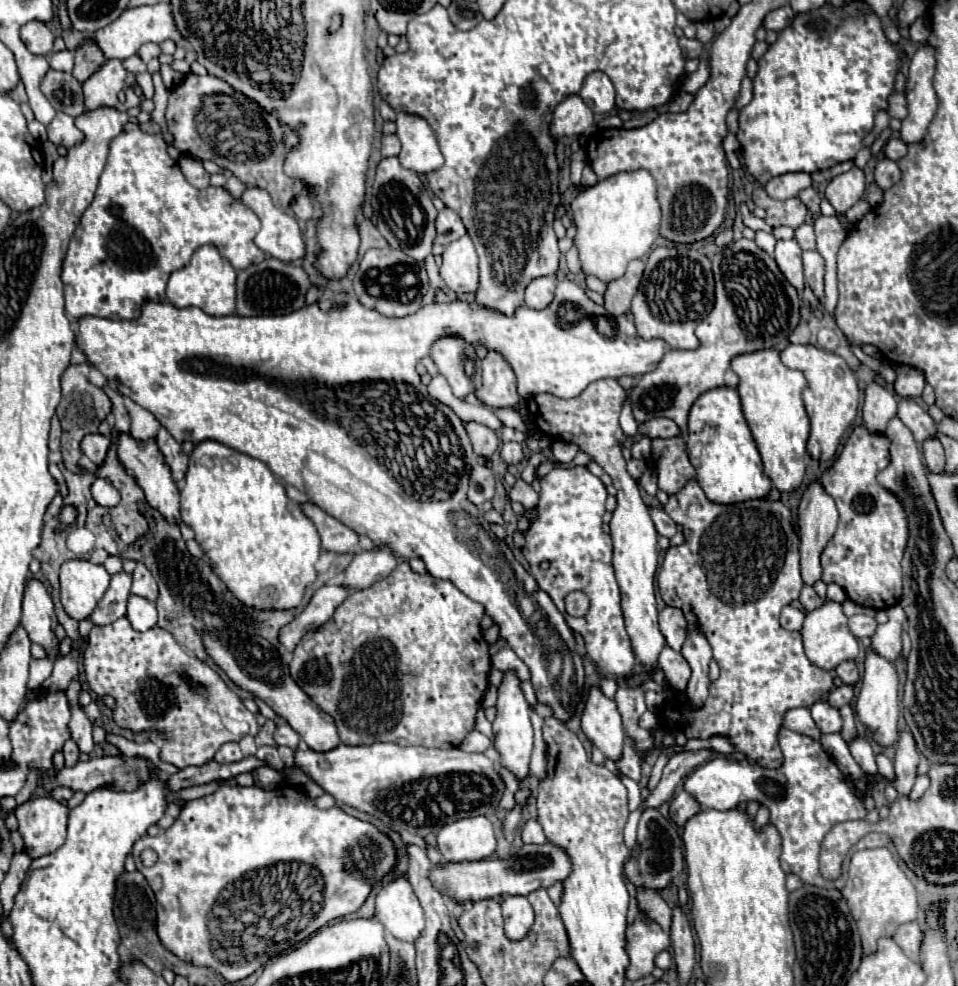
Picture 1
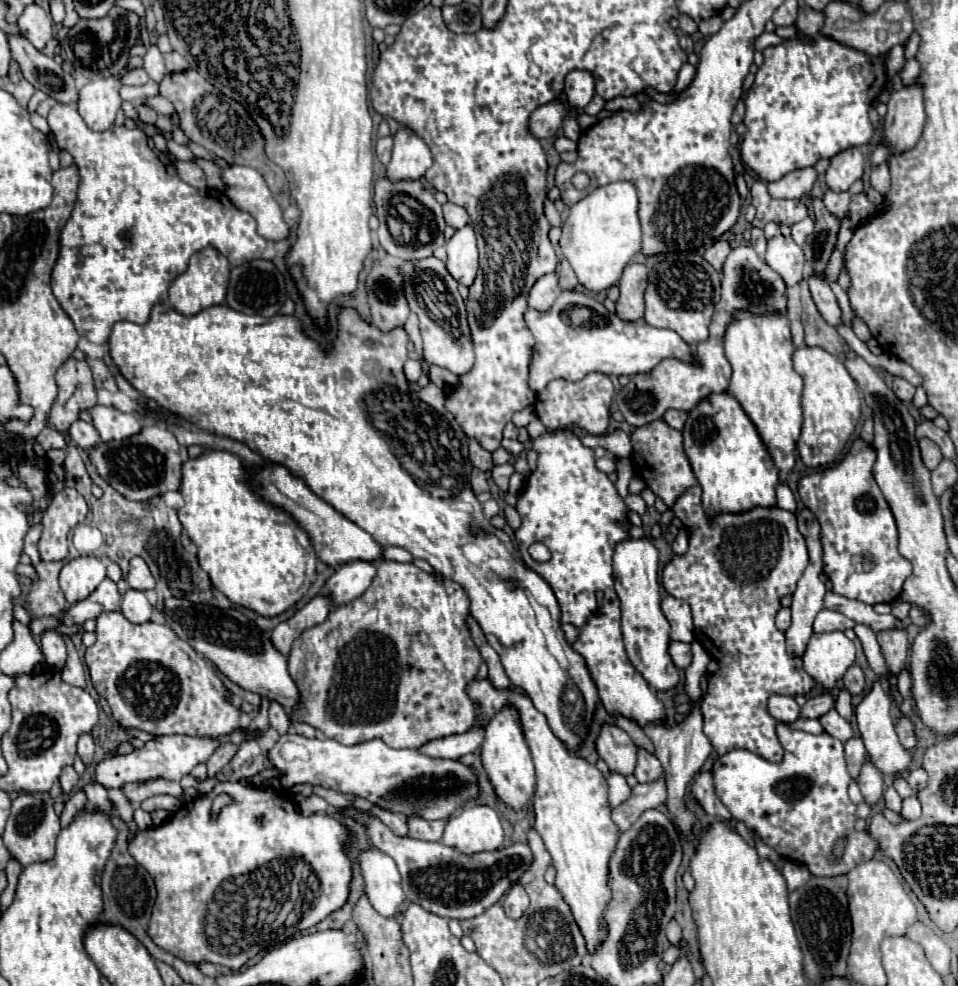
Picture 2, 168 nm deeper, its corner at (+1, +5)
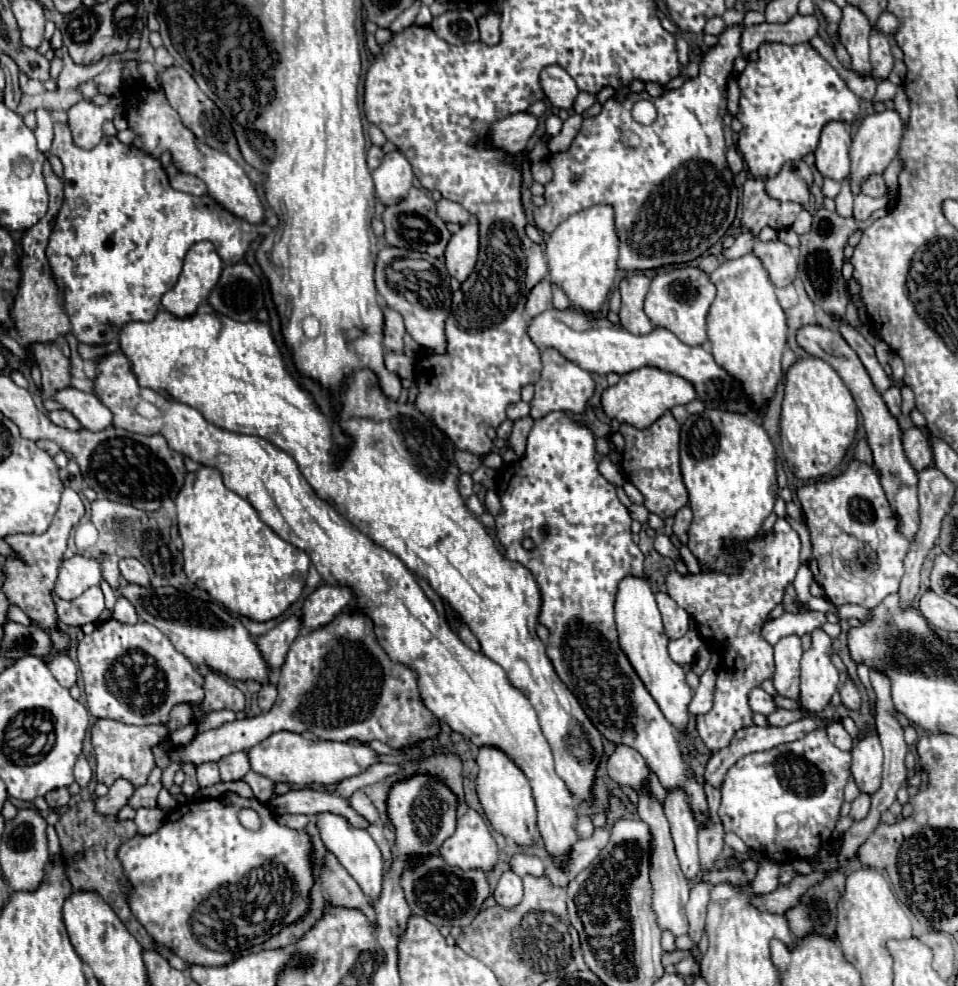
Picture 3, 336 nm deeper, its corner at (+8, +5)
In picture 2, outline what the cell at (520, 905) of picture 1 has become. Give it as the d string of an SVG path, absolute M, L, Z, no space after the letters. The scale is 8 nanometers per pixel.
M514 883L508 893L502 899L502 907L508 913L508 917L516 919L522 917L524 909L528 909L528 893L524 891L524 887L520 883Z

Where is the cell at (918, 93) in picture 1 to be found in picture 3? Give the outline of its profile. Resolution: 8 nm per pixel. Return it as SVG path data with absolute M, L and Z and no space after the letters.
M895 109L873 113L873 115L869 115L869 117L865 117L861 121L859 131L857 131L857 135L853 139L853 145L851 145L851 151L849 151L849 157L851 157L851 175L849 175L849 181L851 181L853 195L859 193L859 185L869 175L883 173L887 169L887 165L897 157L899 143L901 143L901 137L903 137L903 129L905 129L905 123L903 123L901 115Z

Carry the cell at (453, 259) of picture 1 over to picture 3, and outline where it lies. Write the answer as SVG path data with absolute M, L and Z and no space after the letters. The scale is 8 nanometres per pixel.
M471 217L455 235L451 235L445 249L445 263L451 277L463 283L475 267L479 253L479 227L475 217Z

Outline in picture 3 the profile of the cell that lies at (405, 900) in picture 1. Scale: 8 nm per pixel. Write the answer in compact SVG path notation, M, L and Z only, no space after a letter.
M333 813L319 815L317 825L321 829L321 839L323 839L325 847L341 861L341 865L347 869L347 873L357 881L357 885L361 887L365 897L375 901L383 889L383 857L381 857L381 849L371 839L371 835L363 829L349 825L343 817L333 815Z

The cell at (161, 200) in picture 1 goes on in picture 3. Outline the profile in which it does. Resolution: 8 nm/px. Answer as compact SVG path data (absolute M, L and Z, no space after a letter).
M55 123L53 129L55 139L51 155L57 155L65 169L65 201L45 255L49 257L49 267L53 269L57 287L61 289L63 305L79 343L105 345L117 339L117 333L125 323L151 321L161 309L163 293L167 293L179 279L185 253L197 241L211 241L225 265L245 259L249 245L259 235L257 227L229 213L209 195L193 197L189 193L175 191L169 185L159 159L135 149L133 145L121 143L117 137L103 137L97 147L81 149L73 141L69 123Z

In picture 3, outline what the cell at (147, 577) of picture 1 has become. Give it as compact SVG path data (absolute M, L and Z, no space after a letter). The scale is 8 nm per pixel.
M121 559L119 561L119 569L121 569L121 575L129 583L135 583L135 585L141 585L141 587L149 587L149 575L147 575L145 567L137 559Z

